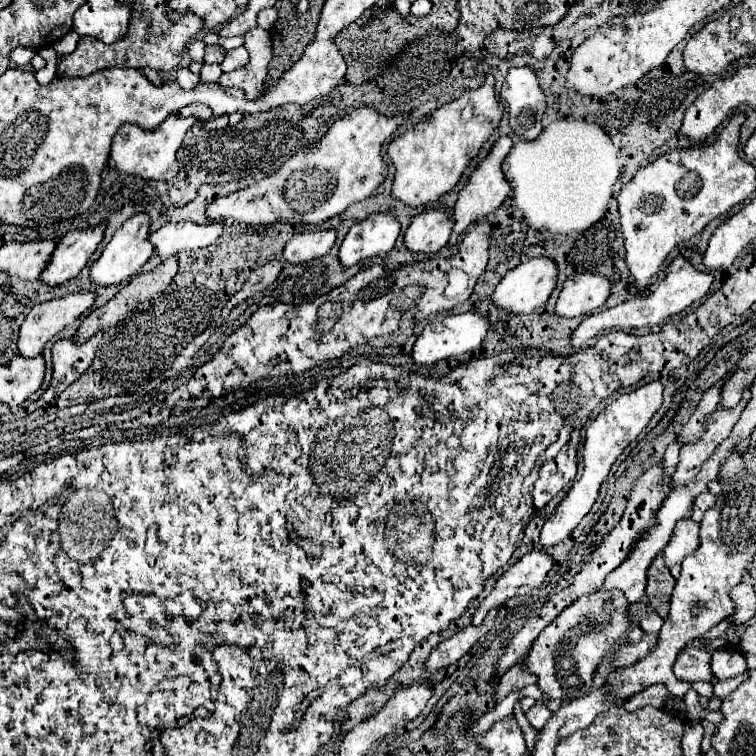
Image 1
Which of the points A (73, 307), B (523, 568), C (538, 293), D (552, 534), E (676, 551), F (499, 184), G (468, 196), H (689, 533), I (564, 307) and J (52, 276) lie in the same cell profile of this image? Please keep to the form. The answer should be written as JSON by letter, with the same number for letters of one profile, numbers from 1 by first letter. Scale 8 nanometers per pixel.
{"A":1,"B":2,"C":3,"D":4,"E":5,"F":6,"G":6,"H":5,"I":7,"J":8}

